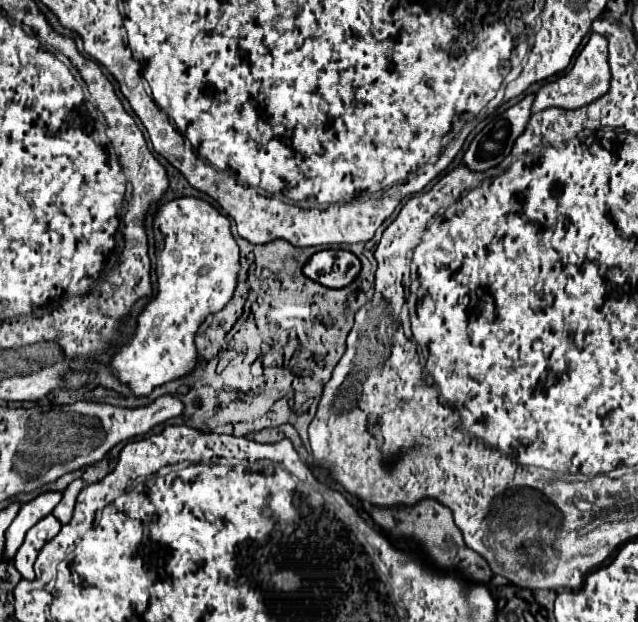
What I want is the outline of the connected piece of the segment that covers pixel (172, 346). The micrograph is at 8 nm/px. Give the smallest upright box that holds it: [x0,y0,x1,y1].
[112,197,238,395]

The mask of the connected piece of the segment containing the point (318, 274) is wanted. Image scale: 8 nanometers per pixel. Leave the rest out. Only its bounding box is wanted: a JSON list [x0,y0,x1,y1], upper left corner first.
[304,249,362,287]

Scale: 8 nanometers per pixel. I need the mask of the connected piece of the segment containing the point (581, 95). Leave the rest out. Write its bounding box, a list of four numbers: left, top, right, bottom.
[532,33,610,113]

